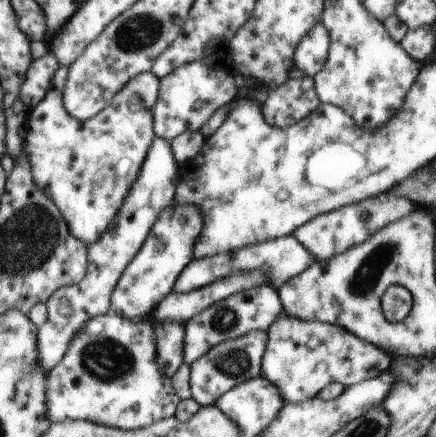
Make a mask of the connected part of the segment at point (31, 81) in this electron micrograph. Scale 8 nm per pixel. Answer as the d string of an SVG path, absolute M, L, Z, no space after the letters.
M51 53L36 60L33 59L25 73L25 80L19 89L18 99L33 110L45 98L49 84L58 68L58 62Z

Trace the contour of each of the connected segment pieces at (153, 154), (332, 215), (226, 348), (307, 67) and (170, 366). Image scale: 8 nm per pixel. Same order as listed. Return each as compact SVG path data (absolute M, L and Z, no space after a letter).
M156 138L152 142L136 183L131 187L112 225L98 242L87 246L86 276L78 284L54 292L45 303L47 320L37 330L37 366L44 373L50 373L52 368L60 363L68 351L70 342L92 318L107 314L111 310L111 295L124 270L144 245L160 214L173 202L177 190L178 166L171 142Z
M381 193L376 198L362 200L360 204L345 205L331 212L316 216L313 220L296 228L293 236L296 236L296 240L311 254L314 254L317 261L331 260L335 255L344 253L344 250L349 250L350 246L364 242L372 234L375 234L387 225L394 223L400 218L409 216L408 212L413 213L416 210L414 206L406 198L398 198L397 195L391 195L390 193Z
M251 331L243 336L229 339L214 346L202 359L191 365L190 391L192 399L200 407L215 405L220 396L238 384L261 376L261 361L266 351L268 334L266 331Z
M318 21L296 46L293 55L295 68L313 78L324 69L330 42L328 30Z
M155 323L156 363L163 377L172 377L183 364L184 323Z

